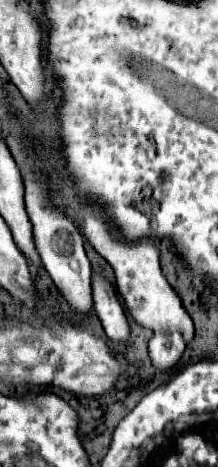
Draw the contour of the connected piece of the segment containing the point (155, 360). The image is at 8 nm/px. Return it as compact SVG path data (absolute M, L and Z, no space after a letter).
M169 333L169 335L153 335L149 341L149 357L155 369L167 371L177 365L185 351L185 341L181 333Z

